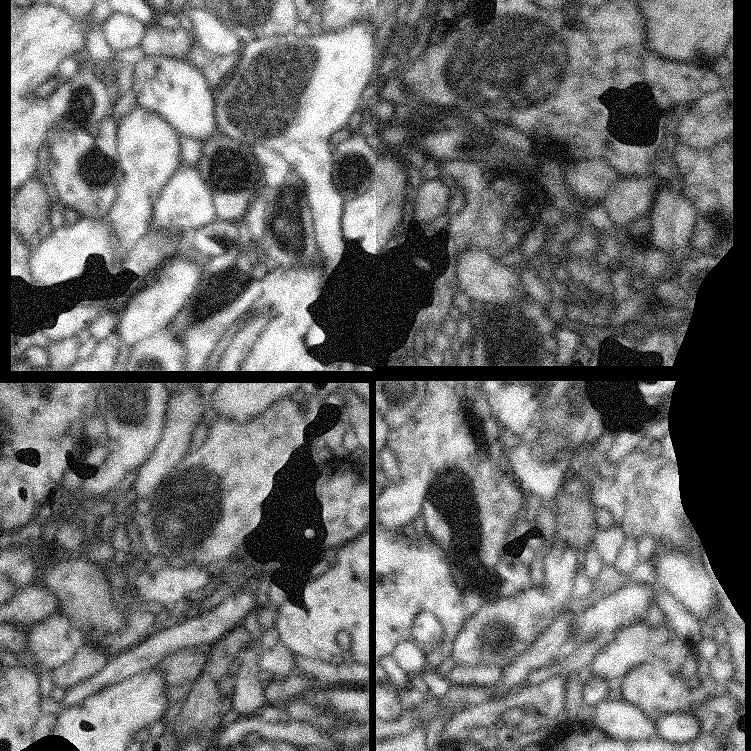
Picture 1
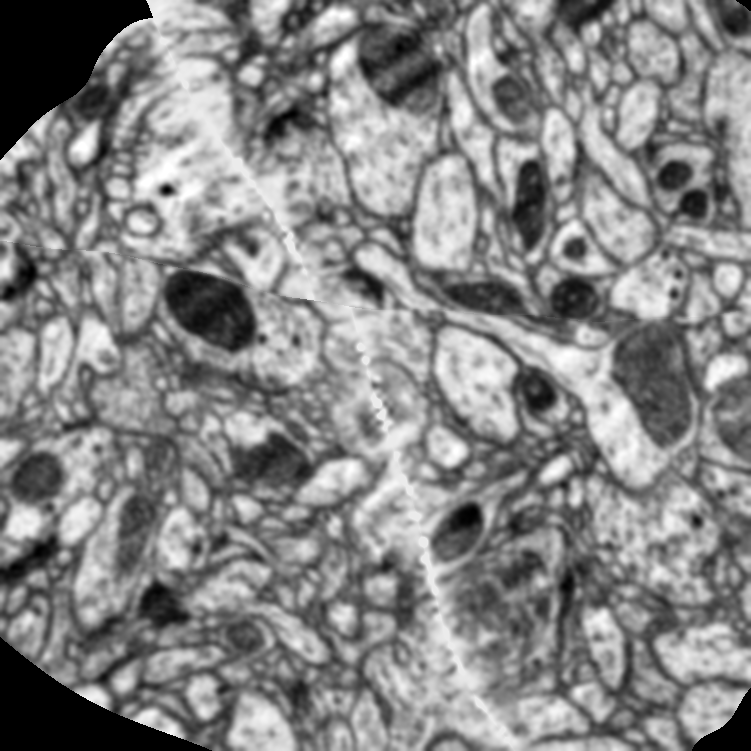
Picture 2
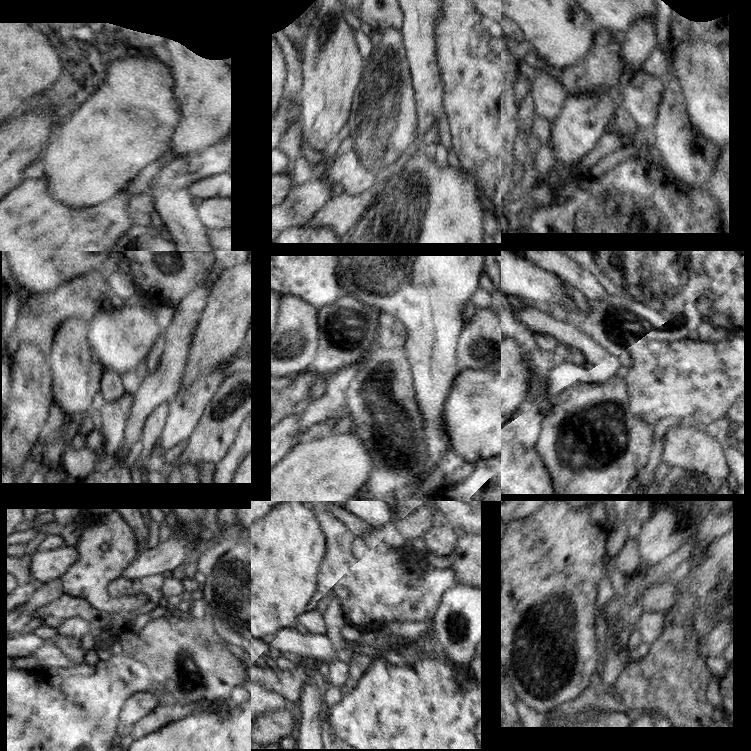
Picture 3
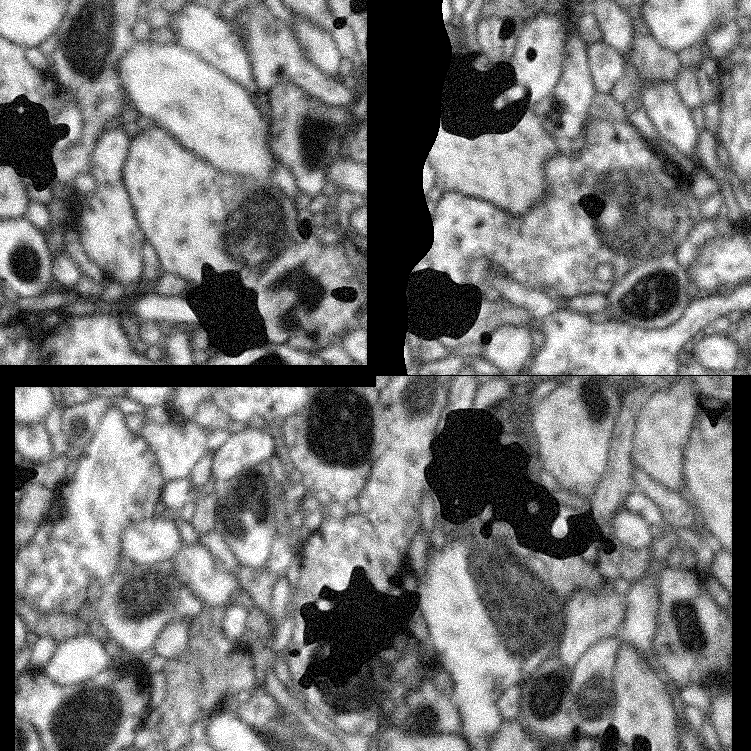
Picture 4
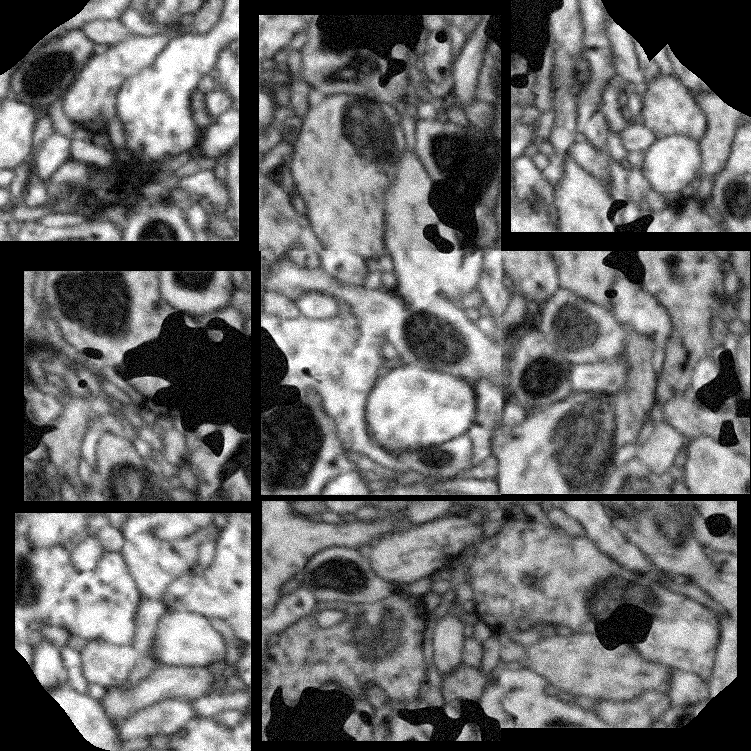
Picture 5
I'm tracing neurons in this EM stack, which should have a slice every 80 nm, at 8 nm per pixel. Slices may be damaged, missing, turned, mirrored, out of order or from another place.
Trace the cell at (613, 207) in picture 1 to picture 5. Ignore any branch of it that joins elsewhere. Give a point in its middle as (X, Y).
(185, 639)

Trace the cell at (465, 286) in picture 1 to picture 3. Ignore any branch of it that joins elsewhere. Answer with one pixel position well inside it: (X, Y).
(684, 446)

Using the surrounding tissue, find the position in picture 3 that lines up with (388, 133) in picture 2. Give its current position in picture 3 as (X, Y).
(262, 555)

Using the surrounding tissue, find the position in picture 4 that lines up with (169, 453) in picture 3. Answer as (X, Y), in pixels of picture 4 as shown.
(329, 71)

